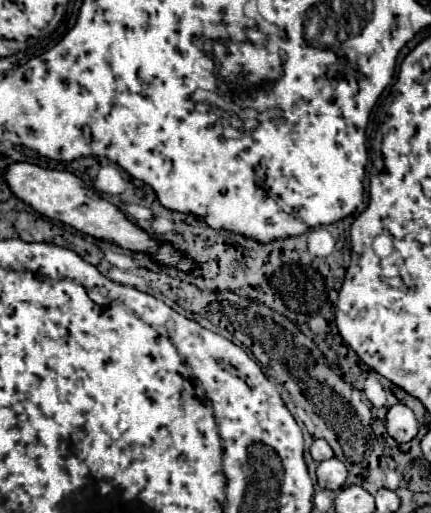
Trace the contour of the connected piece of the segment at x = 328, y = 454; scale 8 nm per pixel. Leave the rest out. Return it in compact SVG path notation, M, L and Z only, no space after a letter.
M315 440L315 442L311 444L309 452L311 452L311 456L313 456L315 462L323 462L323 460L333 458L333 450L331 450L331 446L329 446L325 440Z

